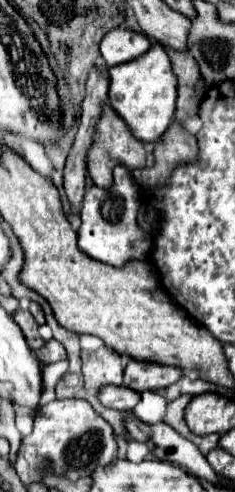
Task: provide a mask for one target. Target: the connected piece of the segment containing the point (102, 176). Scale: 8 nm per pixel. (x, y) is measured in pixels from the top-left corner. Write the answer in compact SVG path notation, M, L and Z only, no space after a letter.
M103 104L103 112L95 124L93 144L87 152L87 170L89 170L89 176L93 178L93 182L103 188L103 186L109 186L109 182L113 180L111 172L117 164L125 164L129 170L143 168L145 150L143 150L143 144L129 132L129 128L125 128L125 122L117 116L117 112L113 112L113 108L109 108L109 104Z

